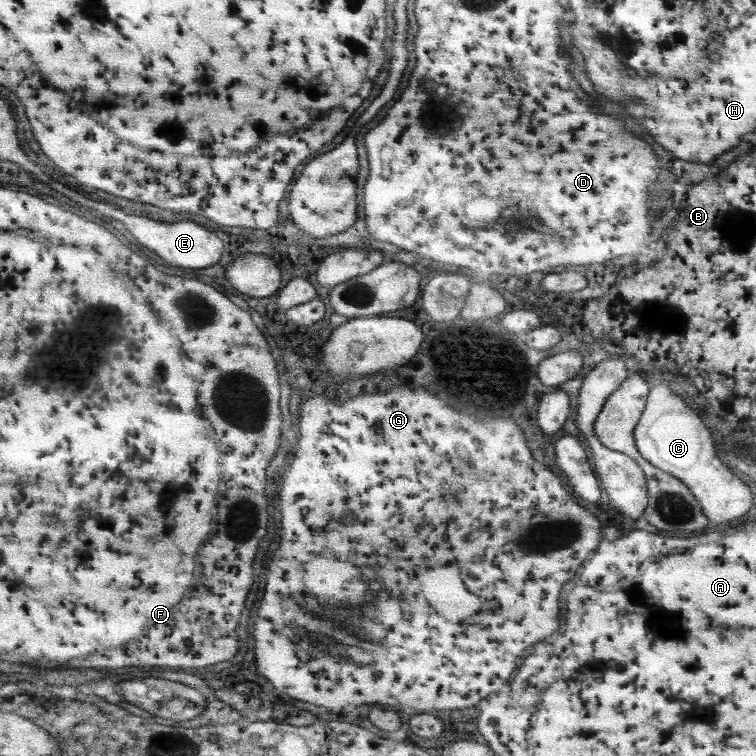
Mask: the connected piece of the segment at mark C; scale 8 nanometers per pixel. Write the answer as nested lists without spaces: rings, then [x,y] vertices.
[[[663,384],[649,390],[644,409],[634,426],[633,438],[637,453],[651,466],[674,476],[689,489],[709,522],[725,524],[741,518],[751,508],[747,486],[719,462],[711,434],[699,422],[699,416],[695,416],[693,410]]]

